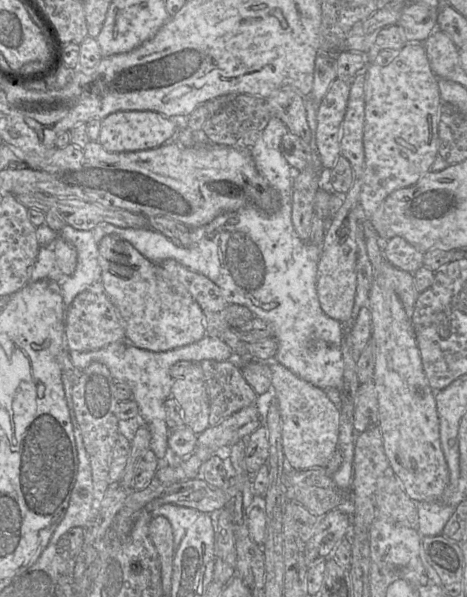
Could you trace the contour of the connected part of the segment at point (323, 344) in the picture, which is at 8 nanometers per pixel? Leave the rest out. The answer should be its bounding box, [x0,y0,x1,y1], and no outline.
[36,117,345,390]

